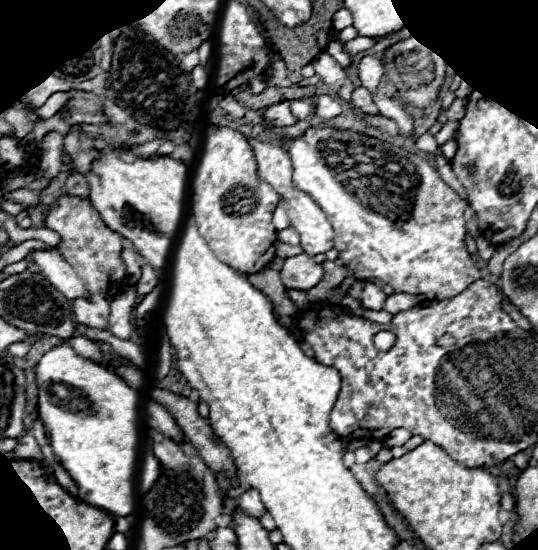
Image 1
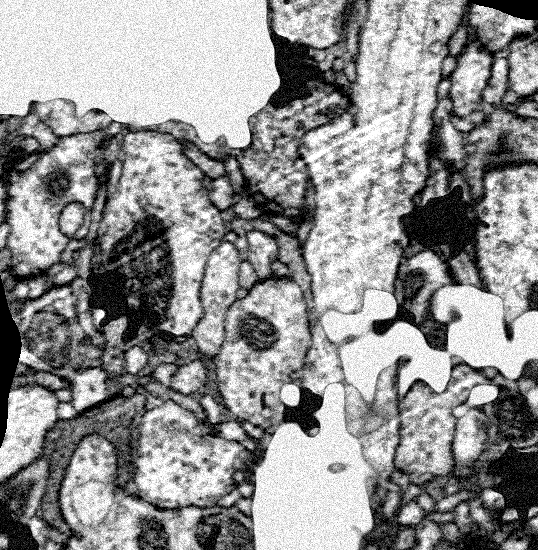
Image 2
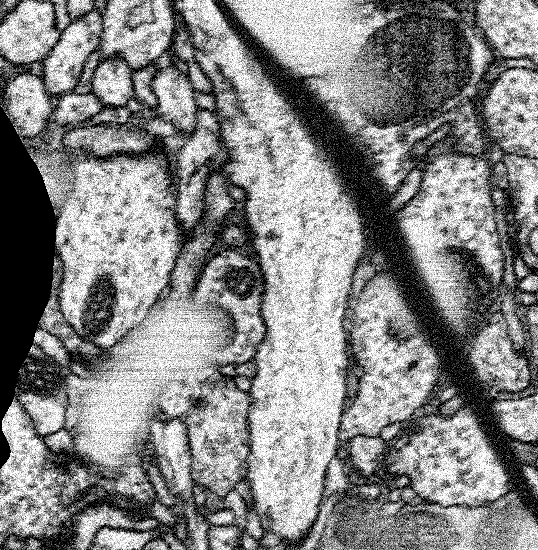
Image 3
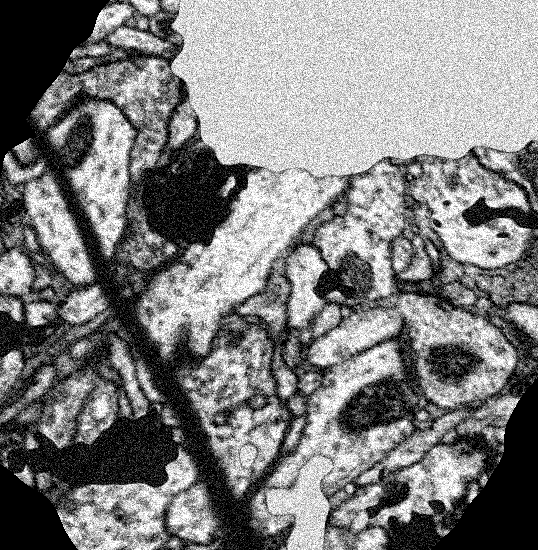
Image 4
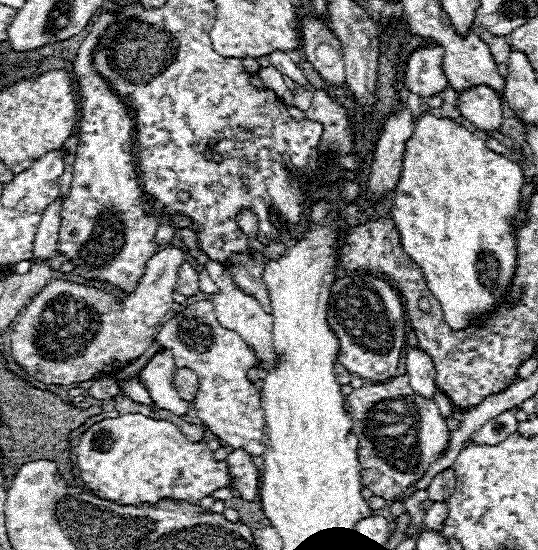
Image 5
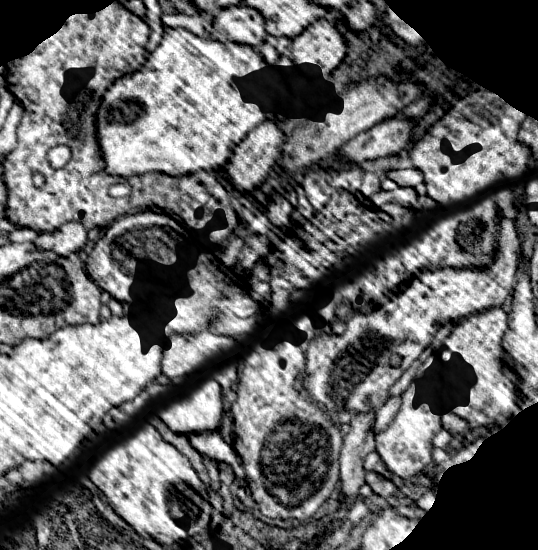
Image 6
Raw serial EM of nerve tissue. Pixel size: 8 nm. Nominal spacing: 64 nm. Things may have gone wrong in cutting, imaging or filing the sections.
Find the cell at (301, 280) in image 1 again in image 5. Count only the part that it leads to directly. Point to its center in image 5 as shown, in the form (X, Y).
(239, 312)

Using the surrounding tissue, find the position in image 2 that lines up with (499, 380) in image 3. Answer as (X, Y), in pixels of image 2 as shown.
(100, 346)

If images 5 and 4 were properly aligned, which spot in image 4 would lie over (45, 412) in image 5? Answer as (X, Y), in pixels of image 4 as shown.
(522, 311)

